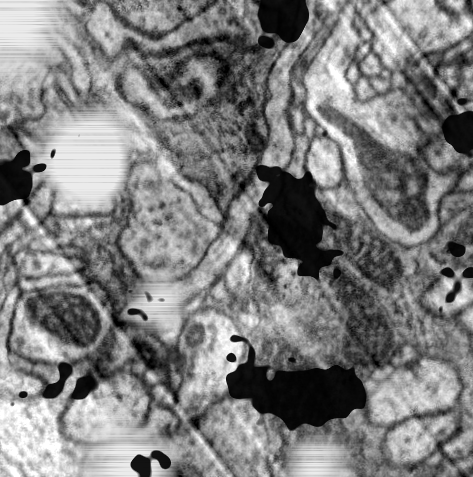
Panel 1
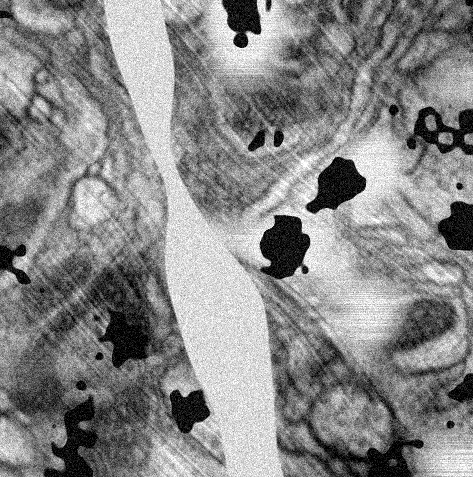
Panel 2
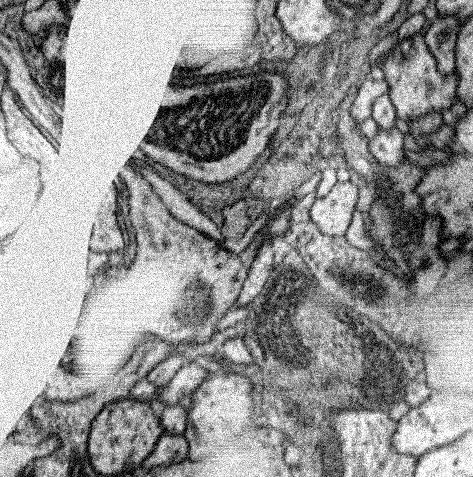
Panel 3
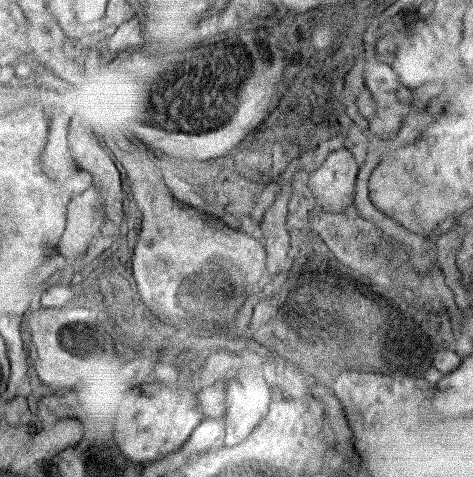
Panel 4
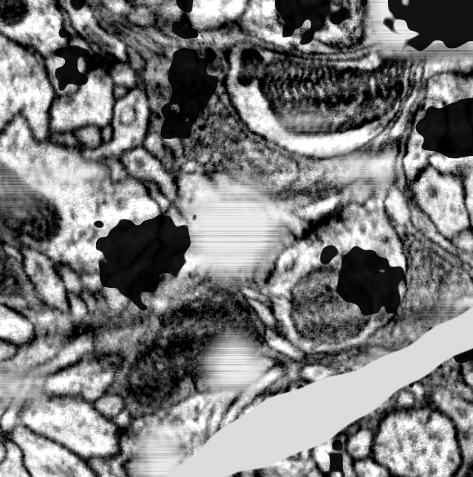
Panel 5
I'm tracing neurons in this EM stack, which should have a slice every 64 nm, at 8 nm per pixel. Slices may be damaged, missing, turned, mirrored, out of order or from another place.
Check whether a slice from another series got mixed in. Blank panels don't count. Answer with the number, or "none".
none

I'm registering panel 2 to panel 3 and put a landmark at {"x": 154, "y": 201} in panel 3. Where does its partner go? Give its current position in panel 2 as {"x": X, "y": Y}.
{"x": 310, "y": 180}

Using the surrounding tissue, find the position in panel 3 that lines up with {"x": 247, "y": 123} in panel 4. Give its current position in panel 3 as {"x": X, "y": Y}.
{"x": 258, "y": 151}

